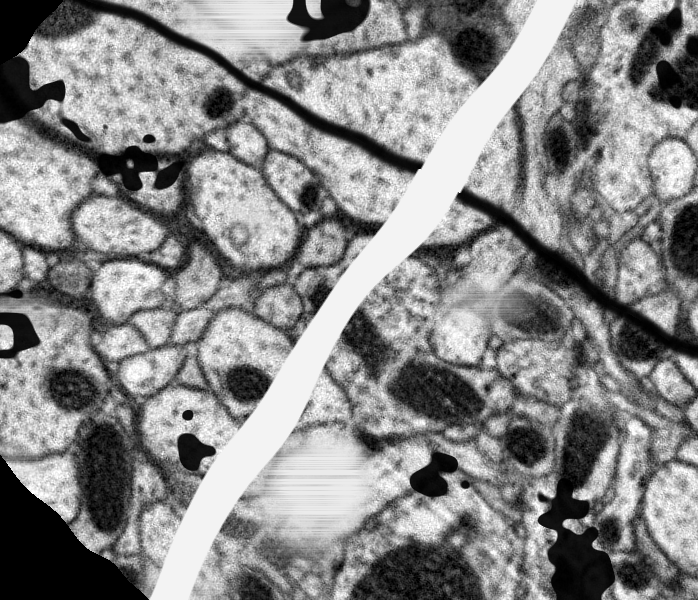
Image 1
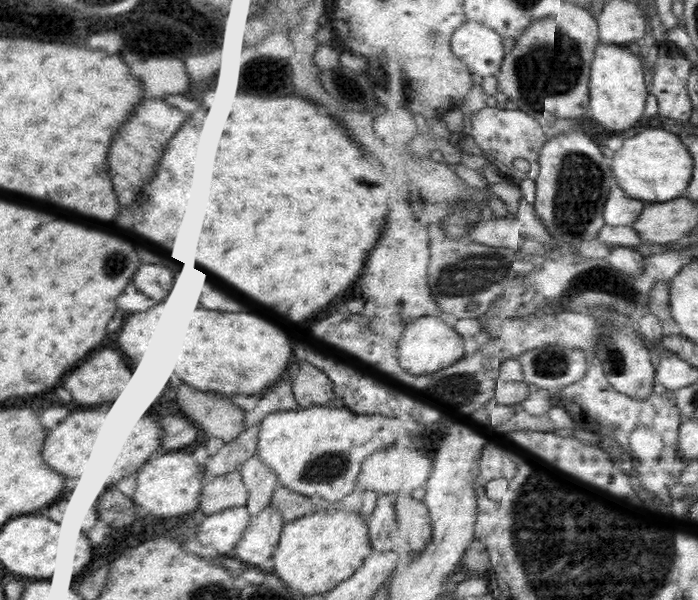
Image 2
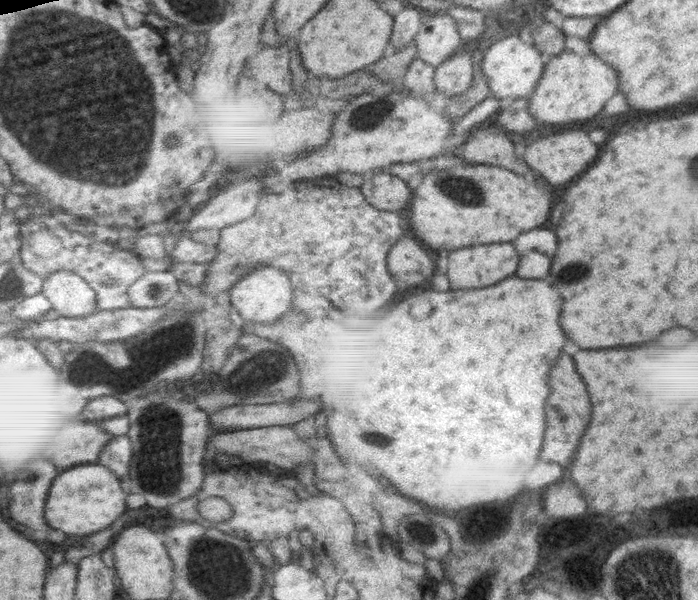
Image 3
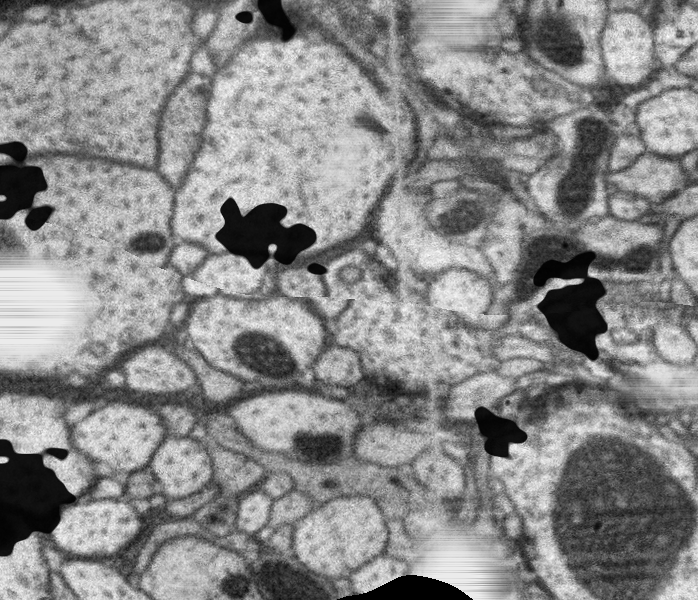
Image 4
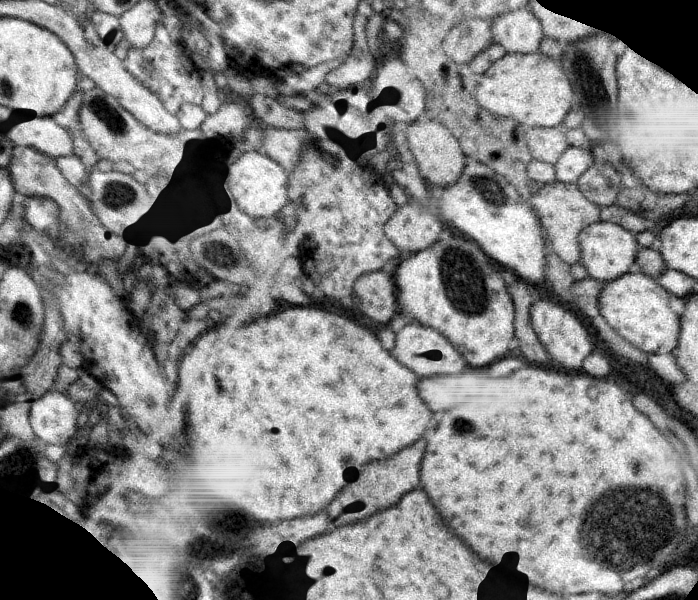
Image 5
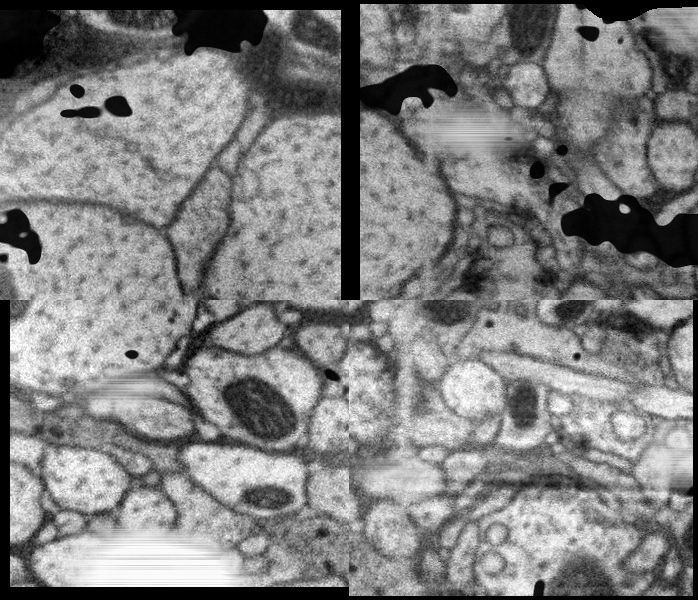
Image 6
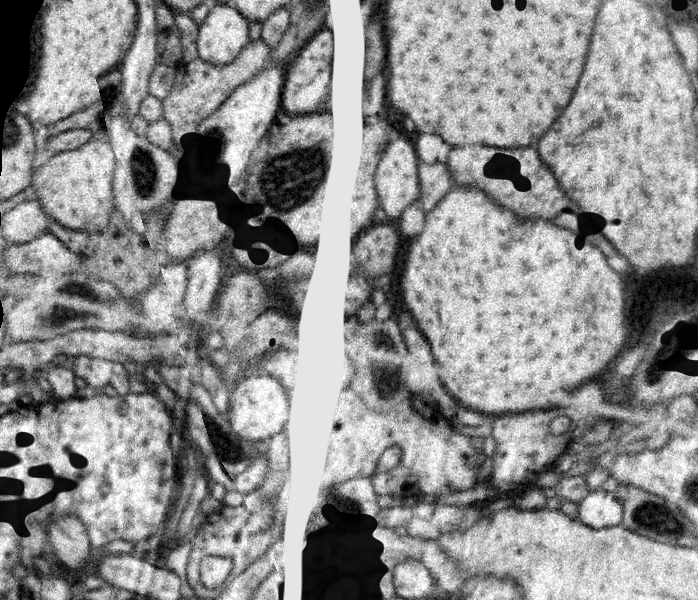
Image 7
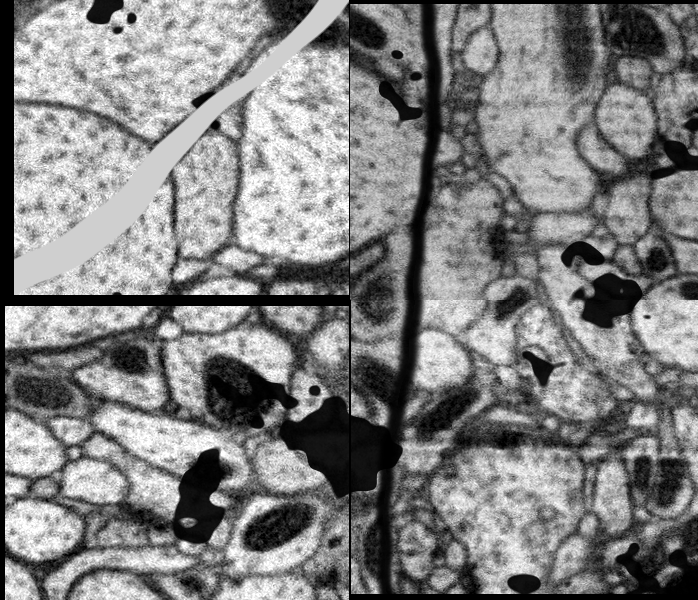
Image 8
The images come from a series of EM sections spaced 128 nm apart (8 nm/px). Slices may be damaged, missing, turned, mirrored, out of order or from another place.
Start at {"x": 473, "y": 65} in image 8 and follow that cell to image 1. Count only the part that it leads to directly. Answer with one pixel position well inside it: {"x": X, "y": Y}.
{"x": 674, "y": 168}

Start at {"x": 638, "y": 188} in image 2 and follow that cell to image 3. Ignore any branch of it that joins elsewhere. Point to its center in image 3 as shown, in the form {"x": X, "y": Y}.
{"x": 79, "y": 501}

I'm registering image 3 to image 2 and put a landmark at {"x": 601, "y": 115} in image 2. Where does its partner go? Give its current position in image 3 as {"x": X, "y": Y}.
{"x": 158, "y": 537}

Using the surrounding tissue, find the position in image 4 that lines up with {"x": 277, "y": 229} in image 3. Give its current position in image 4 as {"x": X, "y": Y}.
{"x": 449, "y": 352}

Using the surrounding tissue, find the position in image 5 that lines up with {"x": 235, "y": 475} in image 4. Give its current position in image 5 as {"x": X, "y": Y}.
{"x": 562, "y": 207}

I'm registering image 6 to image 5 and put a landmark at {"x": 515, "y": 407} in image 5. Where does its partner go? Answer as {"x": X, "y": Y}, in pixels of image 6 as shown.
{"x": 144, "y": 331}

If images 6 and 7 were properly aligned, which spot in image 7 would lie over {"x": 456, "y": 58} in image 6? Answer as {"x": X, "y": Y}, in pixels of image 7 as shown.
{"x": 648, "y": 444}

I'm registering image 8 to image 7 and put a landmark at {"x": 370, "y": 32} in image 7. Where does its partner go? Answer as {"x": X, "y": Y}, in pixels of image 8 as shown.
{"x": 73, "y": 363}

